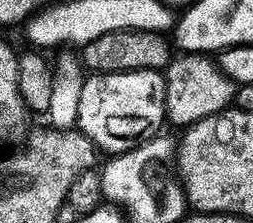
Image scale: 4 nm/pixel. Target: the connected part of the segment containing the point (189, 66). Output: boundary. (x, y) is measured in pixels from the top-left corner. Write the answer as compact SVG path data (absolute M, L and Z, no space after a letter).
M187 53L175 56L164 69L166 78L166 119L172 126L194 125L208 115L216 115L231 108L236 97L236 86L224 75L213 56L205 53Z

